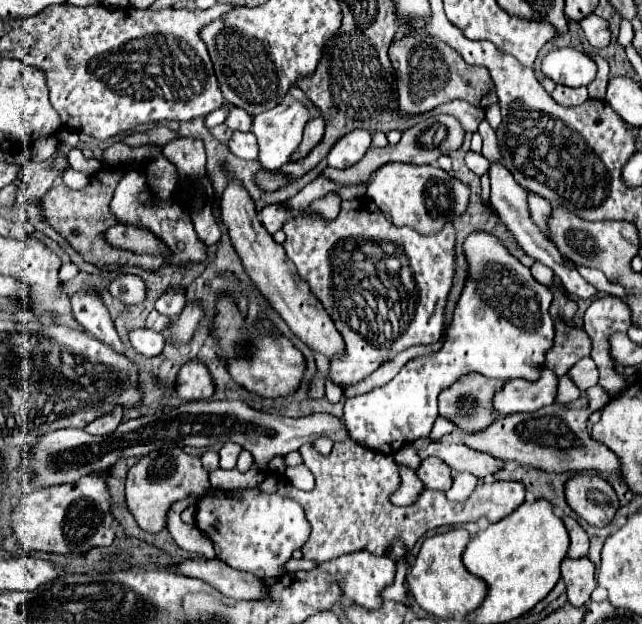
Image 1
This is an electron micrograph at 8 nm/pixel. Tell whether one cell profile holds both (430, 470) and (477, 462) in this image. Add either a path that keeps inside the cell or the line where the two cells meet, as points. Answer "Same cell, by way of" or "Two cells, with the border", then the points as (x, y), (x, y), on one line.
Two cells, with the border (420, 461), (424, 461), (426, 458), (431, 457), (440, 458), (440, 460), (443, 460), (453, 470), (453, 473), (455, 475)

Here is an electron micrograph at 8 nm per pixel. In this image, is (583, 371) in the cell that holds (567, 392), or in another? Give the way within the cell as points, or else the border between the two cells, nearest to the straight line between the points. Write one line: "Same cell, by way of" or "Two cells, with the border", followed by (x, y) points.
Two cells, with the border (567, 374), (572, 379), (572, 382), (576, 384), (576, 388), (578, 388), (578, 390), (580, 390), (580, 392), (582, 392), (583, 394)

